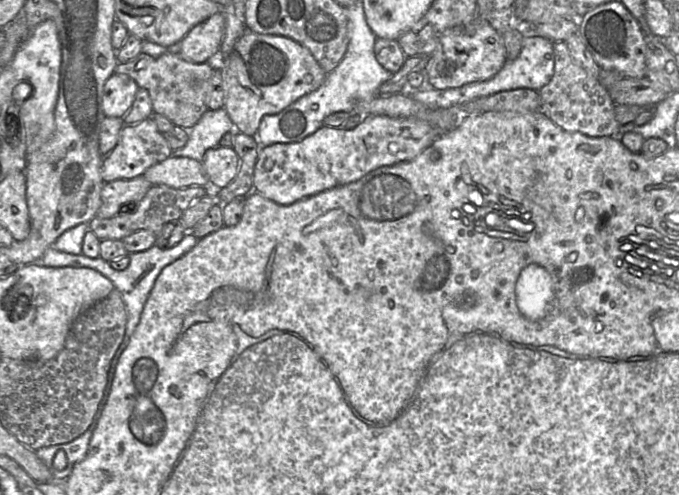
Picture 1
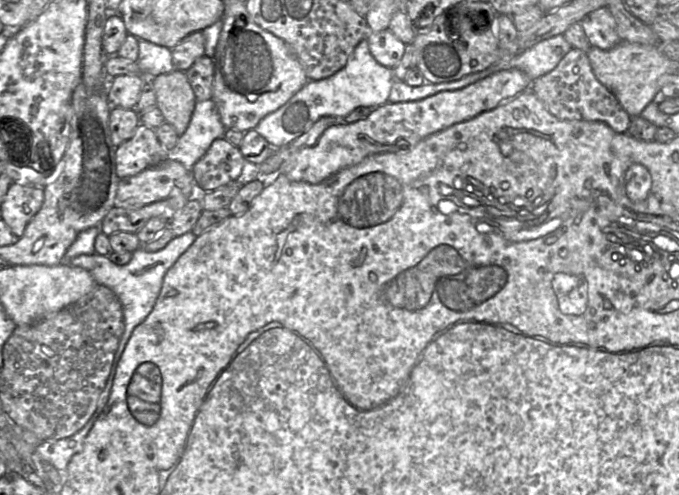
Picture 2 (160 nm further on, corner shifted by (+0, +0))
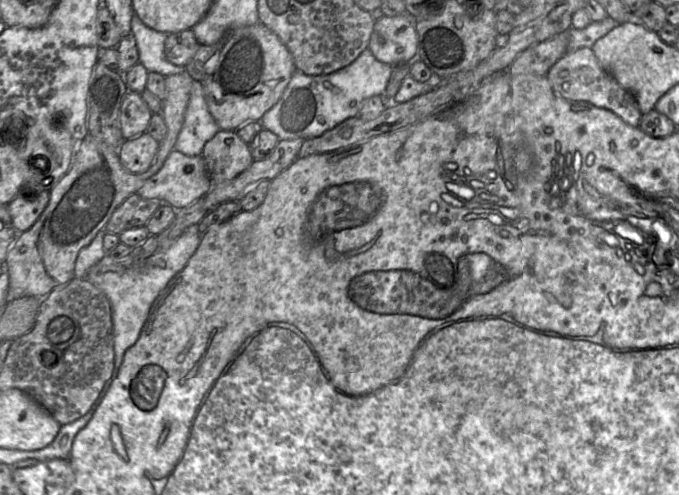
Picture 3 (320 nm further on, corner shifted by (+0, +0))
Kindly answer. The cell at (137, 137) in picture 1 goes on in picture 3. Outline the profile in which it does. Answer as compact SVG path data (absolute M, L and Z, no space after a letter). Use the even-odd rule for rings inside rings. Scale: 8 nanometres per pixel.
M144 132L125 140L118 150L118 156L122 166L128 172L141 174L151 167L158 150L159 142Z

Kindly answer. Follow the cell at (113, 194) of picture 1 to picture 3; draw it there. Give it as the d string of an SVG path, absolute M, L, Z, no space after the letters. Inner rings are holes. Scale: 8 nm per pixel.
M173 150L165 160L162 168L144 182L137 194L145 199L159 200L178 211L204 197L212 186L212 181L201 155L191 157Z

